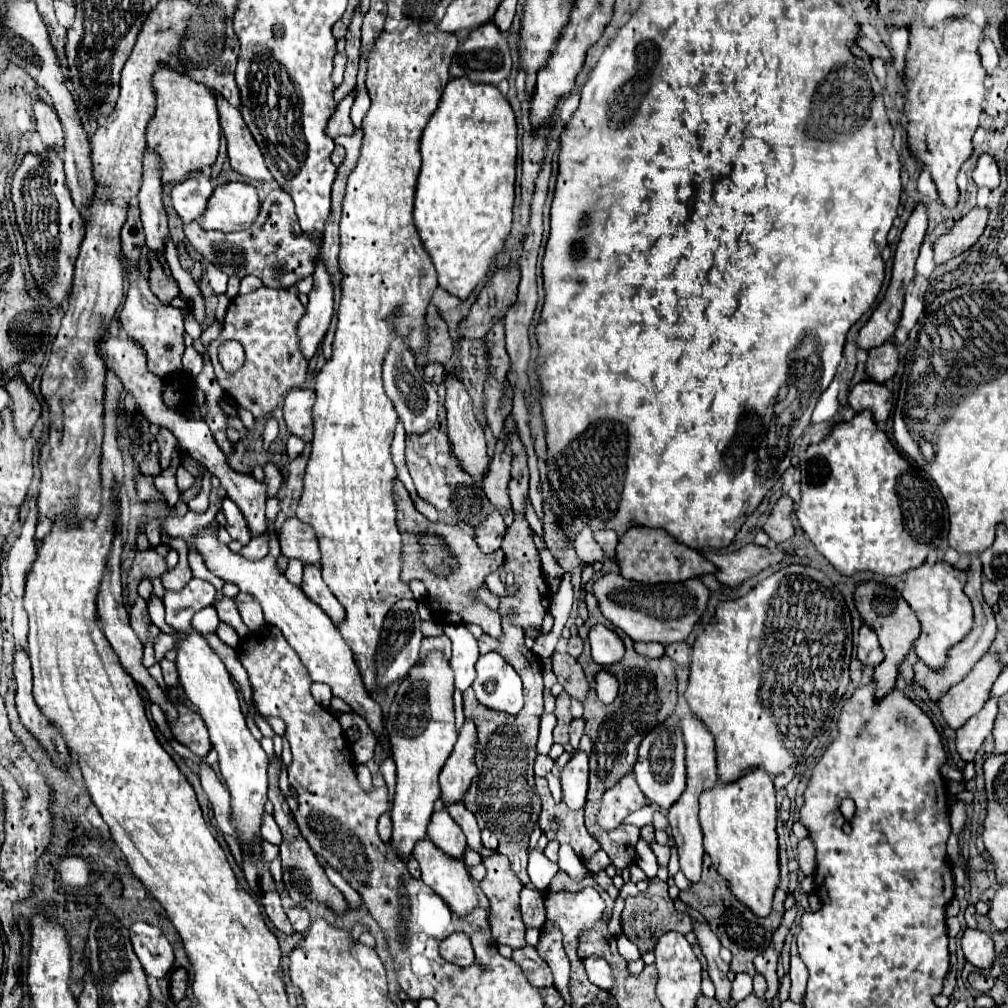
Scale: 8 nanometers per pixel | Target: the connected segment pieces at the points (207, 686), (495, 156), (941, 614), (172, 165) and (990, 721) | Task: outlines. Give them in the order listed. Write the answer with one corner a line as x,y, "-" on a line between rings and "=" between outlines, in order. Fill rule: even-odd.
192,578
182,590
164,590
162,602
166,608
166,624
174,630
174,640
176,640
176,668
180,674
180,684
188,696
188,700
196,706
200,712
202,720
206,722
206,728
210,732
210,740
214,750
218,752
220,758
220,772
230,788
232,796
232,816
234,816
234,826
238,828
240,836
246,838
244,842
260,852
260,846
256,842
260,834
260,822
262,822
262,812
266,804
266,788
268,788
268,756
262,750
260,742
250,734
246,720
242,716
242,708
238,702
236,688
232,686
230,674
226,666
222,664
220,656
210,648
206,636
198,632
192,626
192,616
206,608
212,606
216,598
216,588
200,578
=
452,78
420,140
422,170
416,184
414,222
430,254
440,288
466,298
504,250
512,228
518,126
496,86
=
936,562
934,566
922,564
920,568
910,570
906,576
902,596
922,624
922,634
916,640
914,650
918,658
932,670
942,670
948,658
948,650
958,642
962,642
962,638
966,638
966,634
970,634
974,626
972,602
962,592
964,582
966,582
966,572
956,570
946,562
=
162,62
154,72
152,86
156,88
156,112
148,124
148,148
164,160
162,182
180,182
194,170
204,170
214,164
220,146
220,122
216,110
216,92
204,84
186,78
186,74
=
992,696
978,714
968,718
968,722
956,730
956,748
958,748
962,760
966,760
966,762
974,760
984,738
994,728
996,712
998,712
998,698

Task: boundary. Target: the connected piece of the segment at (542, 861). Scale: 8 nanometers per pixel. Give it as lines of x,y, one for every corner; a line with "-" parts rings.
534,848
530,854
530,860
528,860
528,876
530,876
530,882
534,884
534,888
544,892
556,872
558,872
558,864
550,862
538,848

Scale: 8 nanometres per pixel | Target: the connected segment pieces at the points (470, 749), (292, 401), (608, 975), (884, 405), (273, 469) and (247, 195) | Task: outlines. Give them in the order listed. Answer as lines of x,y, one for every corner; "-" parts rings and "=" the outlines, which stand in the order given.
466,720
454,750
440,772
440,792
442,792
440,798
444,802
444,808
448,804
464,800
470,782
476,776
474,750
476,750
476,728
470,720
=
300,388
288,392
284,400
284,420
292,434
304,438
306,442
312,440
312,406
314,406
314,390
=
590,956
584,960
584,966
586,966
586,972
588,972
588,978
592,984
604,988
604,990
610,990
610,986
614,986
614,974
612,974
612,968
610,964
600,958
600,956
=
864,380
850,390
848,404
854,412
870,410
876,422
886,422
892,408
892,392
884,384
=
266,462
264,474
266,474
266,482
268,482
268,496
274,496
282,484
282,472
274,462
=
228,182
218,186
210,200
208,206
204,210
204,214
198,218
198,224
204,230
220,230
220,232
238,232
238,230
246,230
254,218
260,212
260,202
258,202
258,194
254,190
254,186
248,184
240,184
240,182

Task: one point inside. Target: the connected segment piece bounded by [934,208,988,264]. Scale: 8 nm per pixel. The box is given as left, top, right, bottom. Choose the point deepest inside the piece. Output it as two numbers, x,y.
967,230

